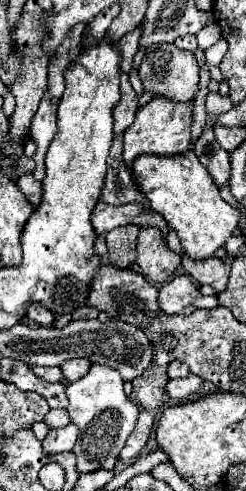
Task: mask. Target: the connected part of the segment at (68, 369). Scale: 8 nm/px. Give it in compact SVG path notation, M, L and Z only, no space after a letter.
M75 358L75 360L67 360L67 364L61 366L63 370L63 376L67 382L75 382L79 380L81 376L85 376L91 368L91 362L89 360L83 360L83 358Z

